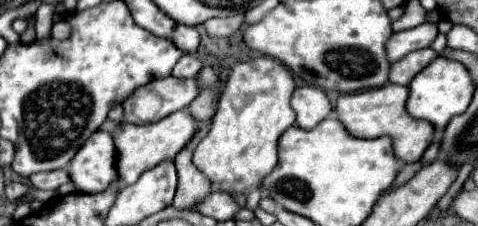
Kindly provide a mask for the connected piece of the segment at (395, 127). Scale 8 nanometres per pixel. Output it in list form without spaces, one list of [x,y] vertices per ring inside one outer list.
[[[386,83],[384,87],[372,91],[340,95],[336,101],[336,115],[354,137],[362,139],[382,137],[382,135],[392,137],[398,159],[402,159],[404,163],[416,163],[432,143],[434,127],[428,121],[412,119],[412,115],[408,115],[406,111],[406,99],[408,99],[408,87]]]

